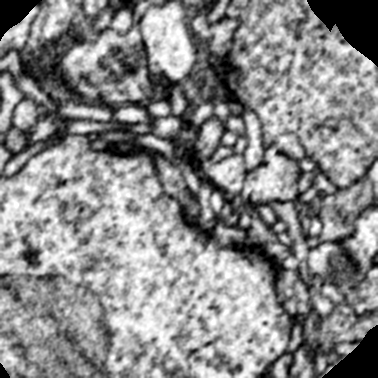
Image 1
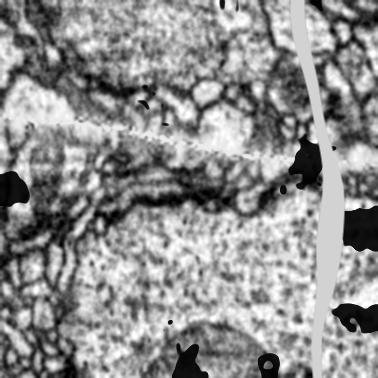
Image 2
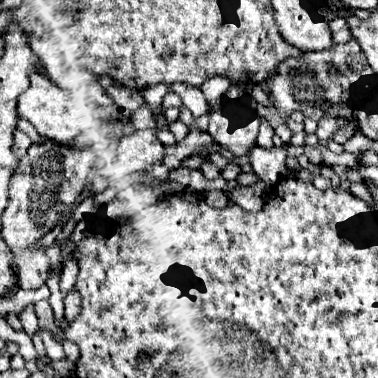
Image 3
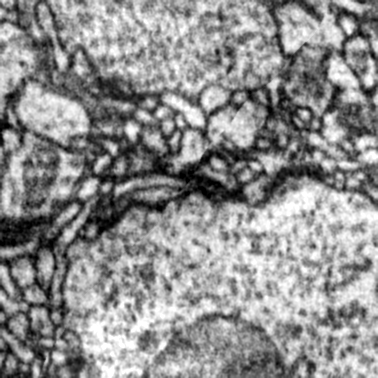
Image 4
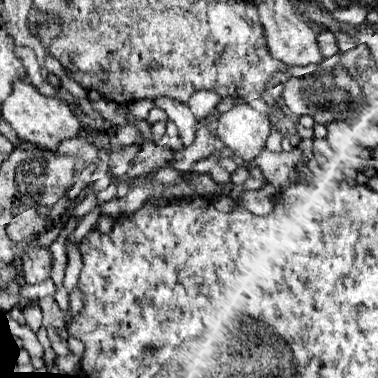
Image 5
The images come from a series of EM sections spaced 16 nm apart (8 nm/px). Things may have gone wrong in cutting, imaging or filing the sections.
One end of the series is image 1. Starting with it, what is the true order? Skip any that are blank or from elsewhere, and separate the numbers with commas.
1, 4, 2, 5, 3

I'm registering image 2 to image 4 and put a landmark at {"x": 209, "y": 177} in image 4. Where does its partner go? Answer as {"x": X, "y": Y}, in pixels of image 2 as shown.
{"x": 203, "y": 184}

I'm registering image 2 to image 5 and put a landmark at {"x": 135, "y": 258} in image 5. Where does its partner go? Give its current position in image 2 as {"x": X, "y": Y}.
{"x": 129, "y": 259}

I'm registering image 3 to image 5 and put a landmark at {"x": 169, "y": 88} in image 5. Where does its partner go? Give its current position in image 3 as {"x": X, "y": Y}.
{"x": 182, "y": 73}

